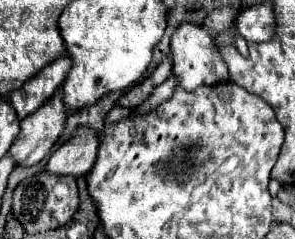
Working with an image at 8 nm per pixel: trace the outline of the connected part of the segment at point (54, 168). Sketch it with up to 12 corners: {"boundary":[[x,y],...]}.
{"boundary":[[79,126],[45,166],[83,176],[95,162],[99,136]]}

